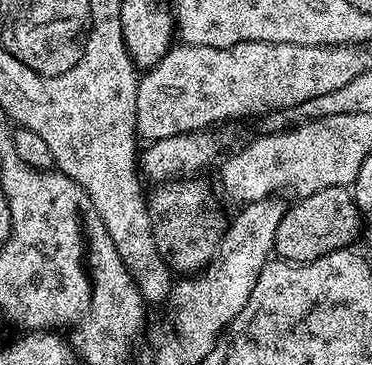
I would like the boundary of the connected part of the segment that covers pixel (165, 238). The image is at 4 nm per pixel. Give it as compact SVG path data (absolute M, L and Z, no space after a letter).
M190 178L188 180L170 180L156 185L157 188L147 196L147 207L151 226L153 227L153 237L155 246L159 254L170 269L177 274L196 274L202 268L212 264L213 257L217 254L217 248L221 245L223 235L223 220L221 216L213 209L213 192L207 185L201 181L201 178Z

